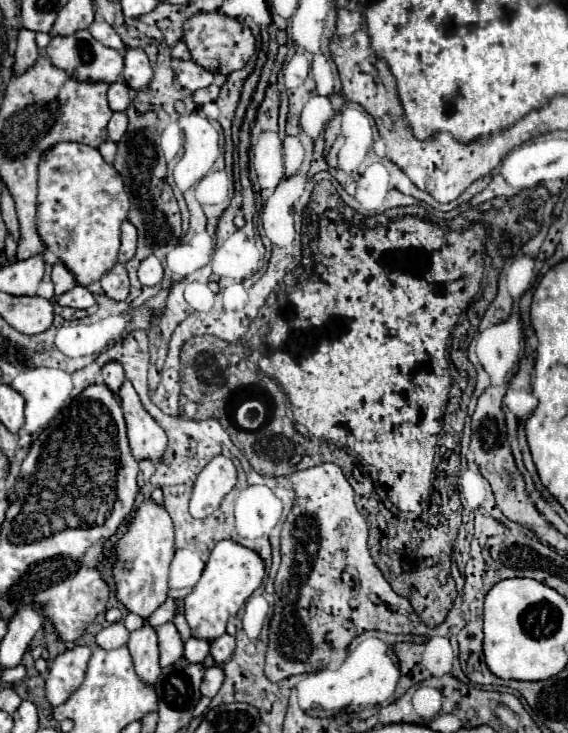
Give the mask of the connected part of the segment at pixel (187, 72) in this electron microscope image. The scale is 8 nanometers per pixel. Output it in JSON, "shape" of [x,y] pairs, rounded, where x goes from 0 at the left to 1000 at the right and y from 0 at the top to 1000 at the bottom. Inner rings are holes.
{"shape":[[[317,83],[310,89],[310,111],[331,124],[349,124],[356,119],[373,116],[377,102],[342,83]]]}

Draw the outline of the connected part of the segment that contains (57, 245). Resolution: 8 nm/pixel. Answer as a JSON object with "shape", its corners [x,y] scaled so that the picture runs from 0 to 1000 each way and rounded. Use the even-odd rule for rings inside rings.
{"shape":[[[102,195],[74,217],[67,239],[67,315],[74,329],[85,334],[88,348],[113,353],[141,389],[158,392],[173,386],[176,378],[201,364],[211,337],[211,307],[225,296],[225,282],[229,274],[218,261],[215,241],[180,217],[173,203],[137,195]]]}

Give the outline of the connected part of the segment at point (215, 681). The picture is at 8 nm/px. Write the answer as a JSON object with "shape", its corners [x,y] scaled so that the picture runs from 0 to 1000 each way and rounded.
{"shape":[[[384,907],[363,913],[359,929],[356,929],[356,937],[352,937],[352,945],[356,945],[359,951],[370,951],[370,954],[373,954],[373,951],[384,945],[391,929],[394,929],[394,915],[391,915]]]}

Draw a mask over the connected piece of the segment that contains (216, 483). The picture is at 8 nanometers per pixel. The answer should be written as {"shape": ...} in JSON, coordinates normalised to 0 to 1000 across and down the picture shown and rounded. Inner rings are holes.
{"shape":[[[394,621],[377,623],[356,640],[356,645],[342,659],[342,673],[335,681],[335,703],[338,705],[373,703],[412,662],[415,662],[415,637],[408,626]]]}

